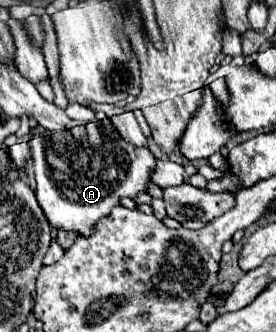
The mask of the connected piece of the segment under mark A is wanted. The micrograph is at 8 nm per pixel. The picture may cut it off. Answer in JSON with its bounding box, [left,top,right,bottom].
[29,119,155,237]

